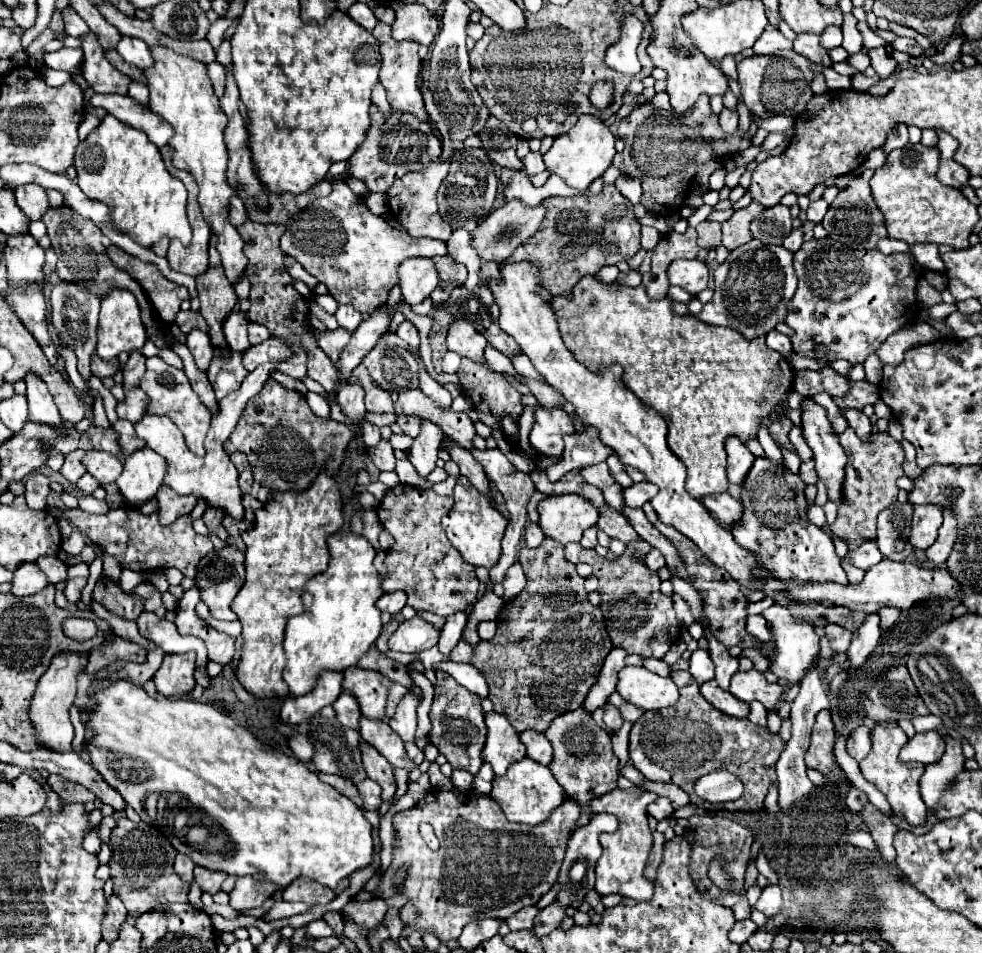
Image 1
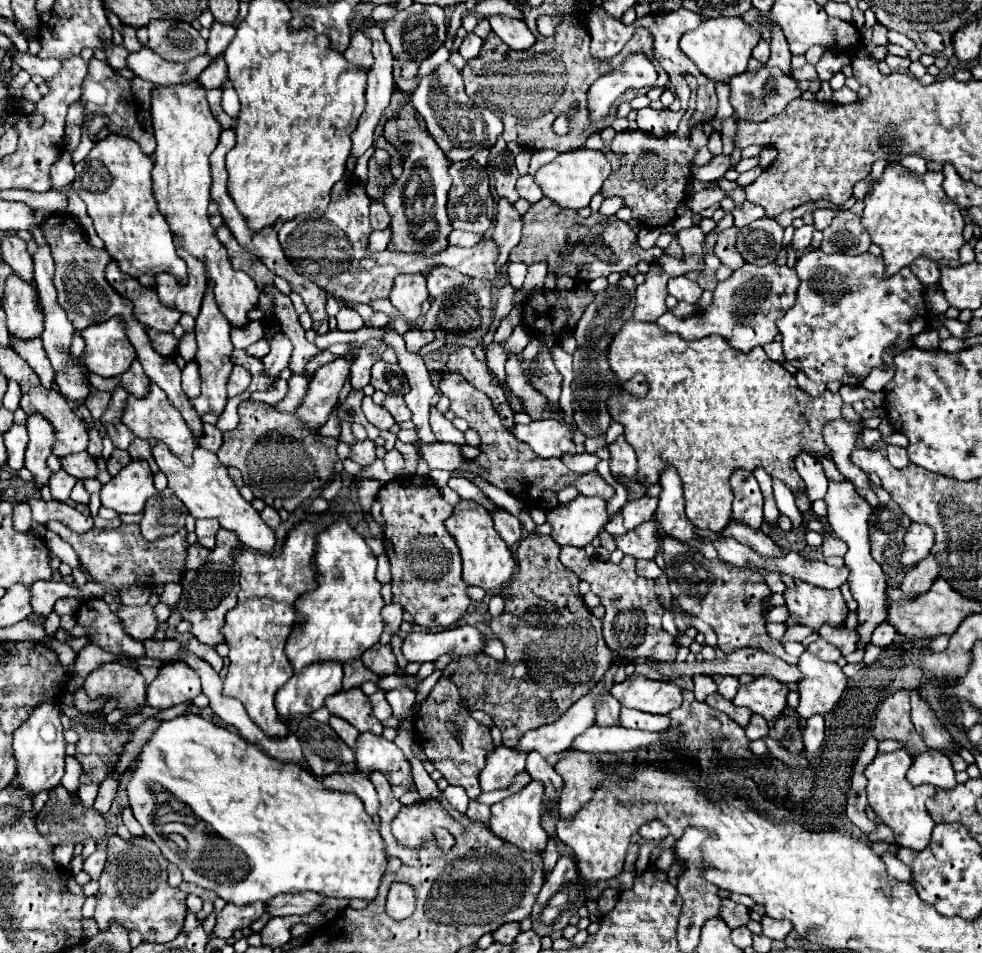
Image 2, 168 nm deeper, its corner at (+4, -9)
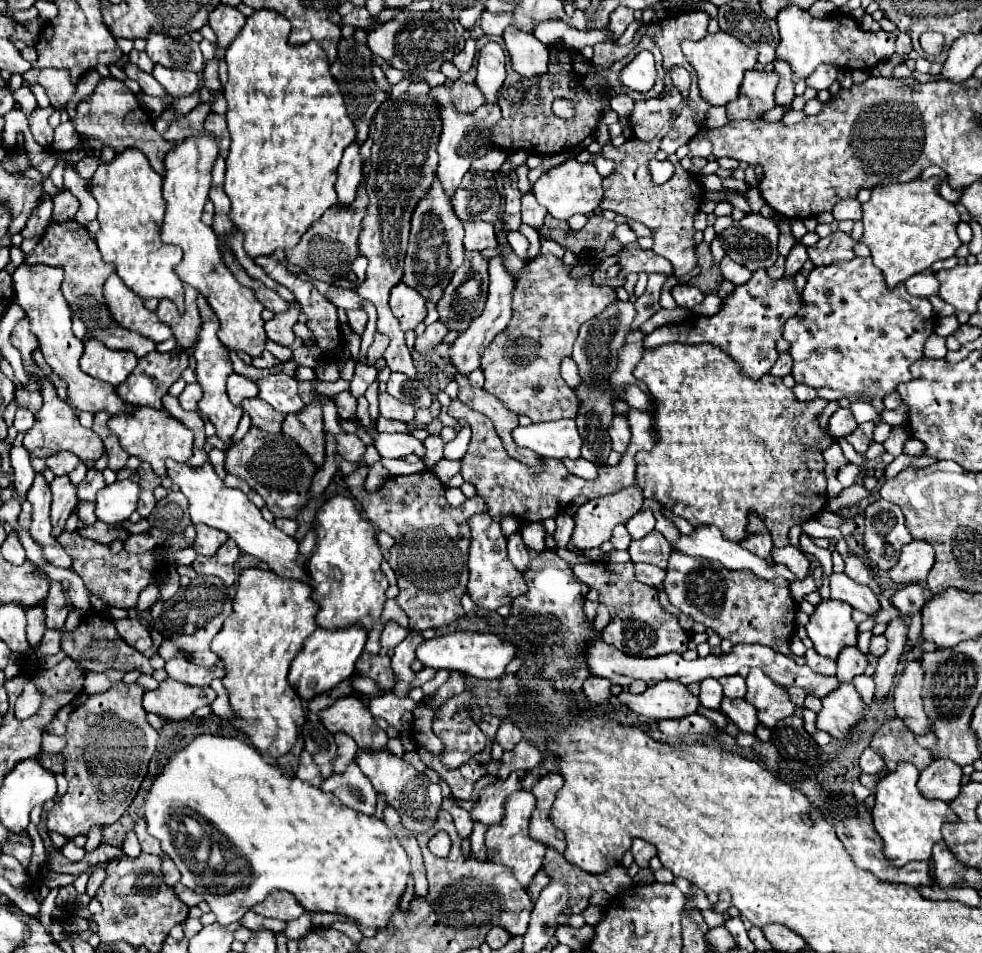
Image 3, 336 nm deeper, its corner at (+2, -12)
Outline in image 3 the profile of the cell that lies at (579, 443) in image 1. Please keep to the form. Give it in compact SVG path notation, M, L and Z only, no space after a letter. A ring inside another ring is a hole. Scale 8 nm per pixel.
M578 458L578 460L562 460L564 466L570 470L570 474L578 476L578 478L586 478L586 480L594 480L598 476L598 468L584 460L584 458Z

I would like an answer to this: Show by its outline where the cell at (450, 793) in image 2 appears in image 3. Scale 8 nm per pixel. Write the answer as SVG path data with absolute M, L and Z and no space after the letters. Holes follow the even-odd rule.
M450 796L450 798L444 798L442 808L444 808L444 810L448 810L448 812L452 814L458 834L460 834L462 838L468 838L468 836L470 836L470 832L472 832L472 826L474 826L470 812L468 812L468 810L464 810L464 808L460 808L460 806L456 804L456 798L452 798L452 796Z

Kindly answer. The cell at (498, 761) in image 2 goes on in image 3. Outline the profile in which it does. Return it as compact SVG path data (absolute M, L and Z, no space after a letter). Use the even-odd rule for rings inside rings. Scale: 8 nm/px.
M496 780L492 786L486 786L480 792L476 808L472 810L472 820L482 822L486 826L498 824L502 820L506 798L510 796L510 792L516 792L518 788L518 784L502 784L502 780Z

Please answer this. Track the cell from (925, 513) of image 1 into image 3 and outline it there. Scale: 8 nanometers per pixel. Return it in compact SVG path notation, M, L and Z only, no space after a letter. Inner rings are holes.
M912 540L902 548L898 564L890 570L890 578L896 584L924 582L932 566L934 566L932 544L926 540Z

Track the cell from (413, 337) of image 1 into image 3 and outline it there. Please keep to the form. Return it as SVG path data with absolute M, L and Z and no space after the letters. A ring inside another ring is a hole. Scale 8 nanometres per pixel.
M434 322L434 324L426 326L426 332L424 332L422 336L416 338L414 350L416 350L416 352L428 352L428 350L432 350L436 344L440 344L446 334L448 334L448 328L446 328L442 322Z

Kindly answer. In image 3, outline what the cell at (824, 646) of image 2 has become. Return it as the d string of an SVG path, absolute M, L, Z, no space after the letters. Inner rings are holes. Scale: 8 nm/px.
M814 648L806 650L804 658L806 658L806 664L808 664L814 672L826 674L826 676L836 676L836 660L830 660L830 658L824 658L824 656L816 654Z

